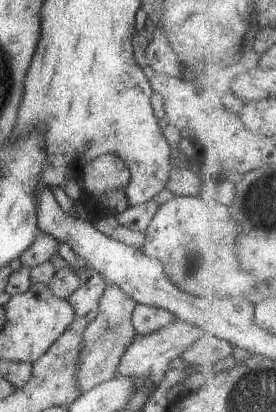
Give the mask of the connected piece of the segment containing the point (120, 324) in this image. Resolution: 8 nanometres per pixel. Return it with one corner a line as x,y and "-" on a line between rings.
106,281
104,292
99,298
98,314
88,324
83,334
81,363
77,369
77,383
81,388
81,392
90,390
96,385
114,378
118,363
121,361
126,347
137,335
131,319
136,303
117,284

